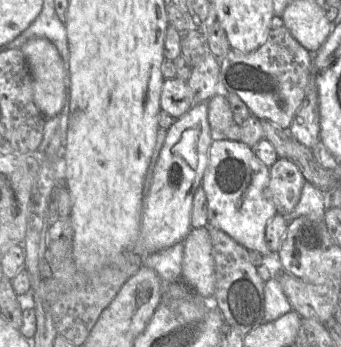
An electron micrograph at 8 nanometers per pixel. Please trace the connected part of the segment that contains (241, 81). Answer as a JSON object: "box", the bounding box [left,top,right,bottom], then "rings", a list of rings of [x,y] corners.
{"box":[220,16,313,130],"rings":[[[274,16],[268,37],[257,50],[244,54],[231,49],[221,60],[220,93],[235,93],[255,117],[288,130],[304,101],[312,62],[313,54],[292,36],[280,16]]]}

